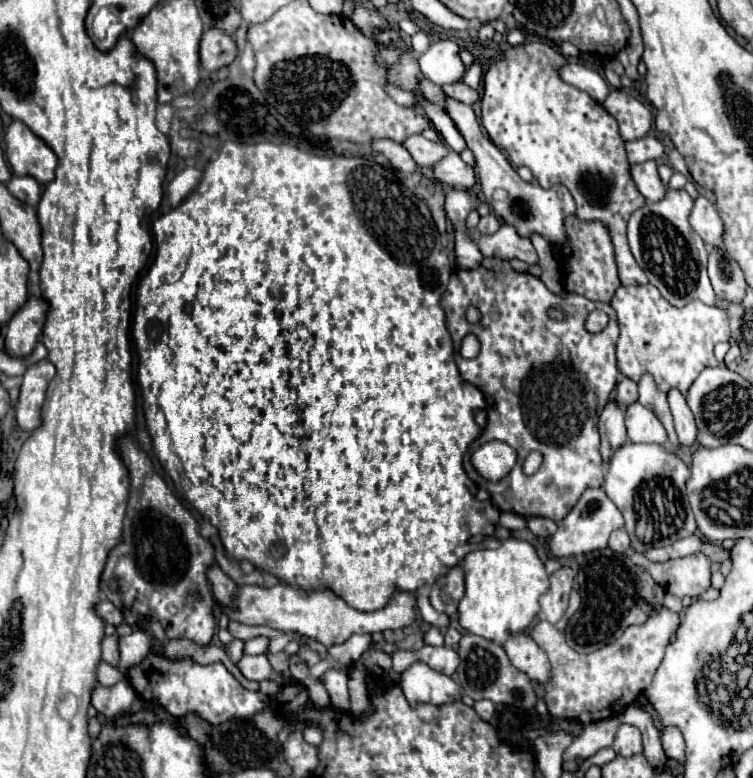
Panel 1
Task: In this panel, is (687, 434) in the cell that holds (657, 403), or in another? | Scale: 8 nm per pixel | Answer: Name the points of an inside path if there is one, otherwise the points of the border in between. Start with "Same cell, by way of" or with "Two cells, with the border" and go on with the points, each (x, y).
Two cells, with the border (666, 394), (668, 406), (670, 407), (672, 418), (674, 421), (674, 428), (676, 434), (678, 435), (680, 446), (682, 448)

